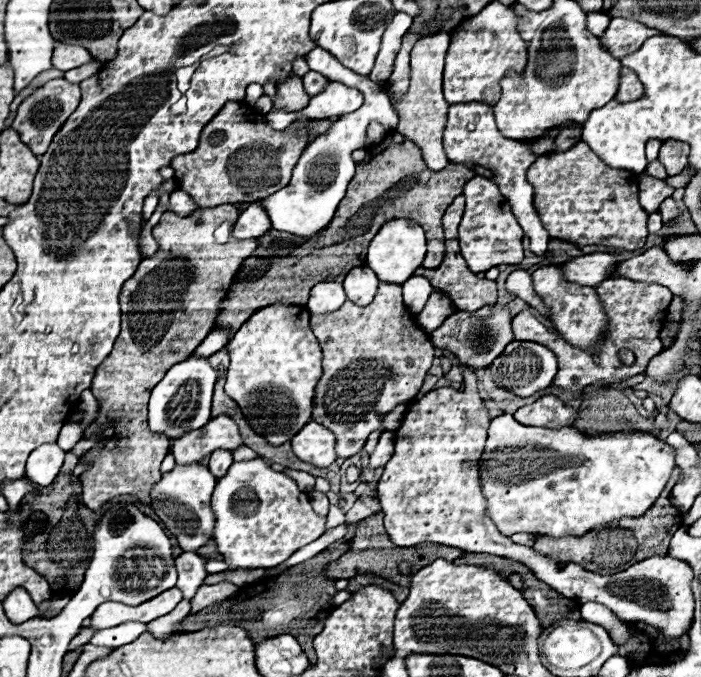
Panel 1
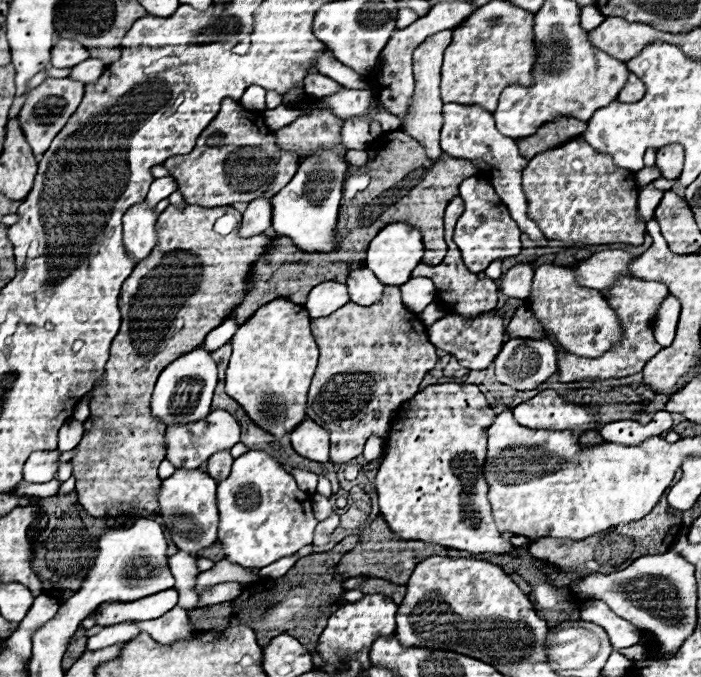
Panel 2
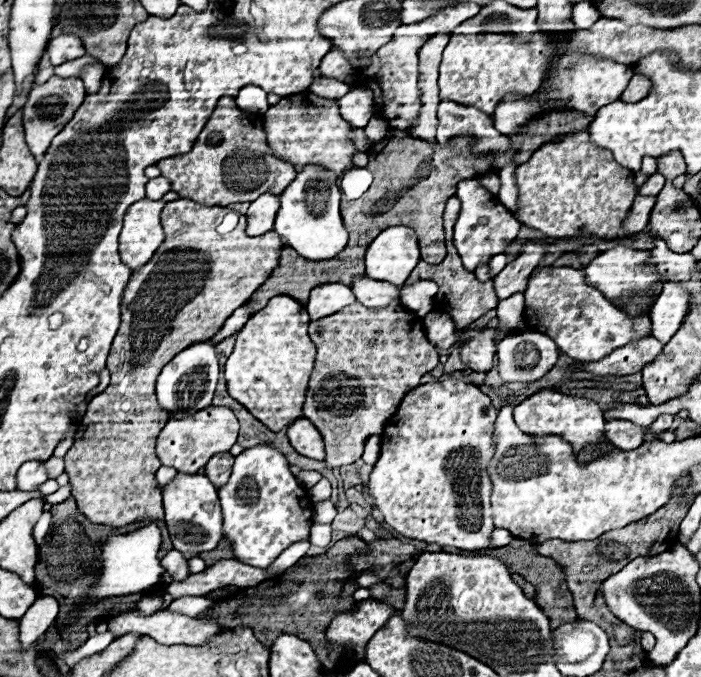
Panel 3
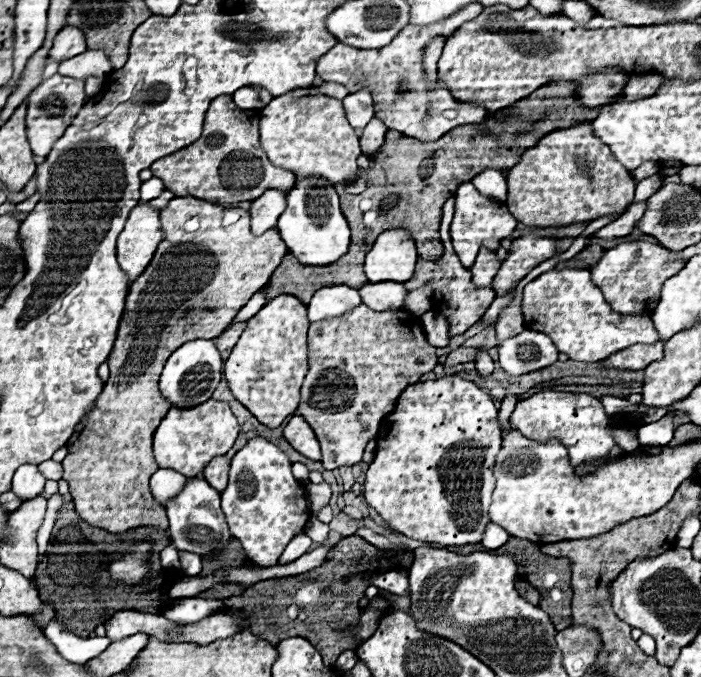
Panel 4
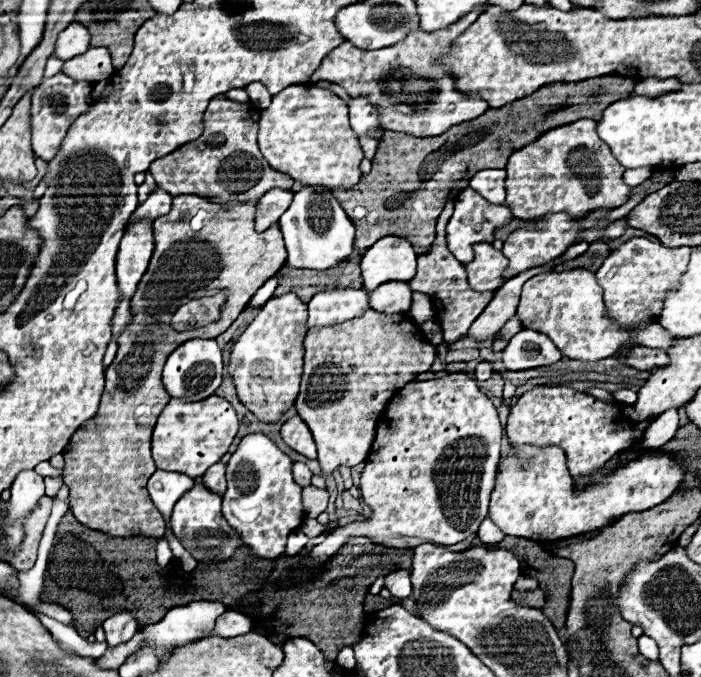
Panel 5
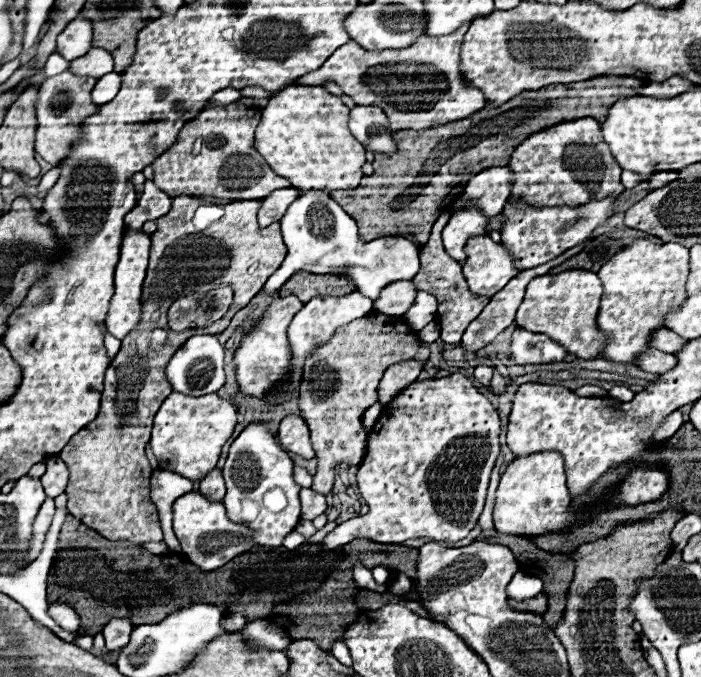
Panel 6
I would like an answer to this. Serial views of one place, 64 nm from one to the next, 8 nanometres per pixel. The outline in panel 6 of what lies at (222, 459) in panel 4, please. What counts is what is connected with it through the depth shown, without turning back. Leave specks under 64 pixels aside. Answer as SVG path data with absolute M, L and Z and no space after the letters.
M212 470L200 482L200 494L210 502L222 502L224 494L226 494L226 486L224 486L224 478L222 478L220 470Z

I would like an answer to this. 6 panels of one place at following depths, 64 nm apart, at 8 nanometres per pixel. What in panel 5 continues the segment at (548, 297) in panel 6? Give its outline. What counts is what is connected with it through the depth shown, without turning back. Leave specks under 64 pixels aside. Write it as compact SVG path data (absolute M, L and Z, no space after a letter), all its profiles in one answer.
M588 270L546 272L530 278L522 288L522 300L516 316L520 318L524 328L550 336L550 340L564 352L564 356L584 362L610 358L614 356L616 348L620 348L620 344L626 344L628 340L636 340L640 346L660 350L668 350L676 342L676 336L668 334L660 324L644 324L644 328L638 328L636 332L624 332L624 328L612 324L606 318L602 288L594 272Z

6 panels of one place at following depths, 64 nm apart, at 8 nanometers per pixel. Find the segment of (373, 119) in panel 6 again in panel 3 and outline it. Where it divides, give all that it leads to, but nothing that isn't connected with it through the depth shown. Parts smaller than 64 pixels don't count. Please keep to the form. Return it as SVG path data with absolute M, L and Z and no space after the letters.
M354 88L336 102L340 104L340 114L346 122L350 122L352 128L366 126L374 116L374 100L370 88Z

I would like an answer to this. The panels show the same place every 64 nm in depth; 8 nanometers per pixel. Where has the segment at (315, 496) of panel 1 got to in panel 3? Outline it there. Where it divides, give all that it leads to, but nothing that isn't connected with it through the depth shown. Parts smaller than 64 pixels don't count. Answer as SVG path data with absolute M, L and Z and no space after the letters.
M324 500L324 502L318 502L314 506L314 522L320 522L320 524L330 524L336 516L336 508L330 500Z

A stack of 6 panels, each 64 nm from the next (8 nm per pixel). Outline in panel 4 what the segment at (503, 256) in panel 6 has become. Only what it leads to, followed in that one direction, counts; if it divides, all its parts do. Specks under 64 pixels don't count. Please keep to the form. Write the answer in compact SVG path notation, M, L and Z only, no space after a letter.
M480 248L478 258L476 258L474 266L470 268L470 272L472 272L472 284L478 286L478 288L492 286L492 280L498 274L500 266L502 266L502 260L498 260L496 252L492 252L488 248Z

